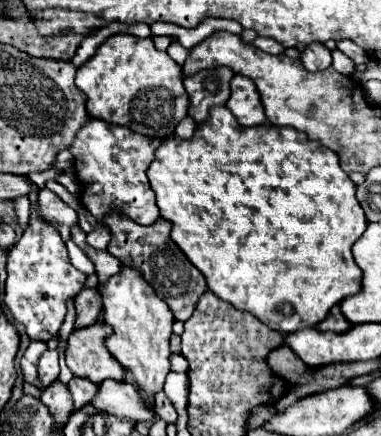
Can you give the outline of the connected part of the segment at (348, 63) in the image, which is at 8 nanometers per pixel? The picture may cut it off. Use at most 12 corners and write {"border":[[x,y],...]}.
{"border":[[333,50],[333,68],[345,76],[355,64],[341,50]]}

